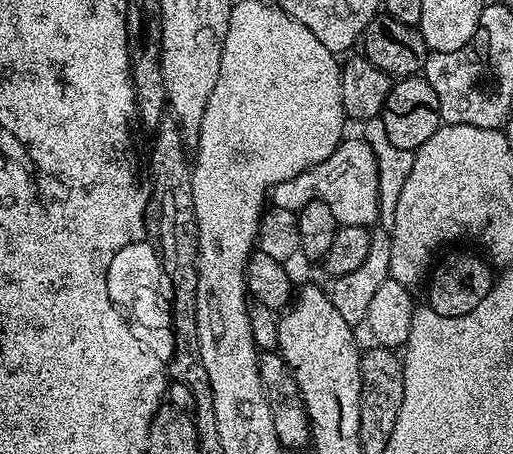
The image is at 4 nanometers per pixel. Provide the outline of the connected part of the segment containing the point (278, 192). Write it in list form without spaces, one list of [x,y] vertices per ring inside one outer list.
[[[347,137],[328,156],[328,160],[309,166],[300,176],[292,176],[292,180],[284,180],[270,189],[268,202],[276,210],[293,210],[304,208],[312,200],[320,200],[332,208],[332,216],[336,216],[339,226],[373,227],[379,221],[378,197],[380,196],[380,180],[378,166],[373,148],[361,137]]]

